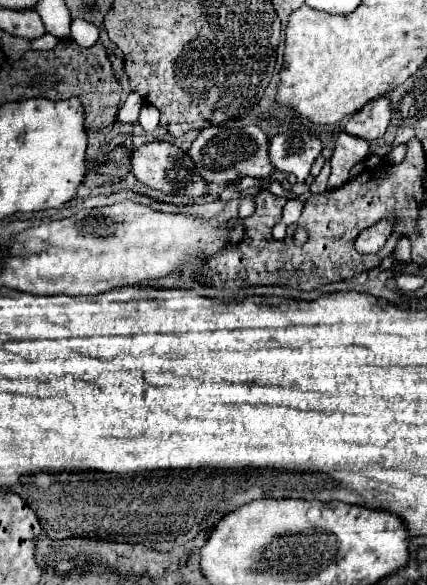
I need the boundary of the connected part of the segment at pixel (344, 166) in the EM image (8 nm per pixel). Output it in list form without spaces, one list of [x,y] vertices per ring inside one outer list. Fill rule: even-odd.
[[[342,132],[338,136],[334,156],[330,160],[332,174],[330,174],[330,180],[328,180],[328,188],[338,188],[338,186],[346,184],[352,166],[366,160],[368,156],[370,156],[370,142]]]

